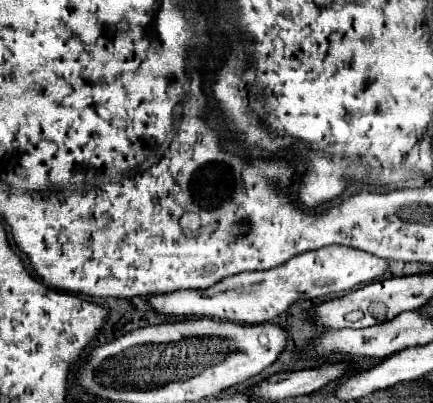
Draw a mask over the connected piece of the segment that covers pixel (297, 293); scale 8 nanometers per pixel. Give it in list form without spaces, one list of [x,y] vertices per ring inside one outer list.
[[[324,246],[290,258],[286,264],[270,270],[252,270],[228,276],[204,290],[176,290],[150,298],[150,304],[162,314],[178,316],[212,316],[220,320],[236,320],[242,324],[270,322],[302,298],[340,296],[350,288],[378,280],[388,270],[388,260],[350,246]]]

